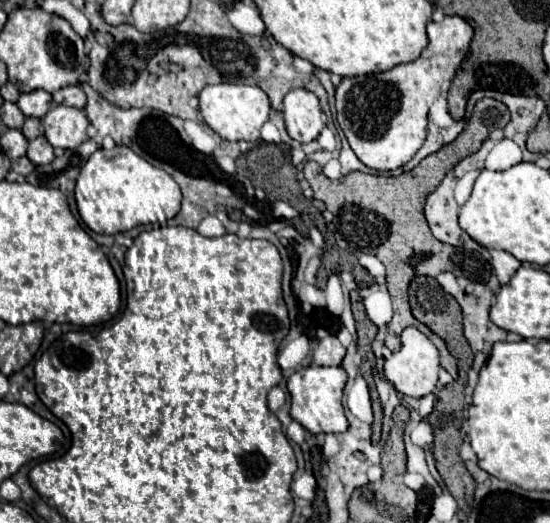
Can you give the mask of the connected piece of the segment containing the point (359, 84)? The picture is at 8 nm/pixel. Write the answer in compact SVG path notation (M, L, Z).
M445 16L441 22L429 22L427 34L429 46L415 62L399 64L381 74L343 78L335 88L337 122L347 136L351 150L373 170L401 168L423 146L429 106L461 66L473 38L473 28L461 16Z

